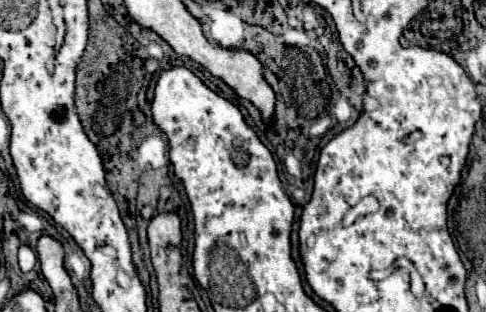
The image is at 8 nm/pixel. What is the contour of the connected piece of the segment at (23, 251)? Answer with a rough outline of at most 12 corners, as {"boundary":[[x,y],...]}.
{"boundary":[[27,244],[19,246],[21,268],[33,268],[37,254]]}

